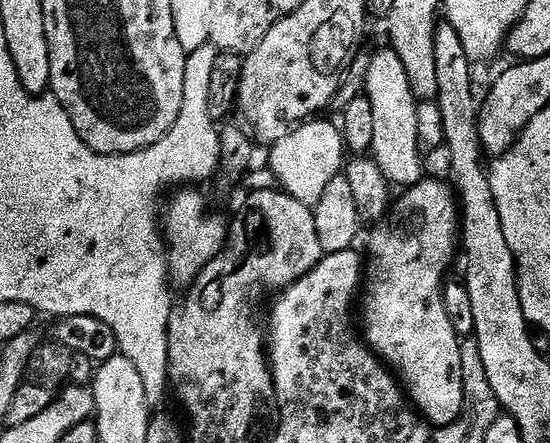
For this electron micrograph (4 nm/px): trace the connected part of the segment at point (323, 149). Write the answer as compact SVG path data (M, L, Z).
M308 119L292 128L280 141L270 146L270 172L278 181L278 188L302 205L314 207L329 181L341 173L345 165L345 146L342 132L327 121Z

